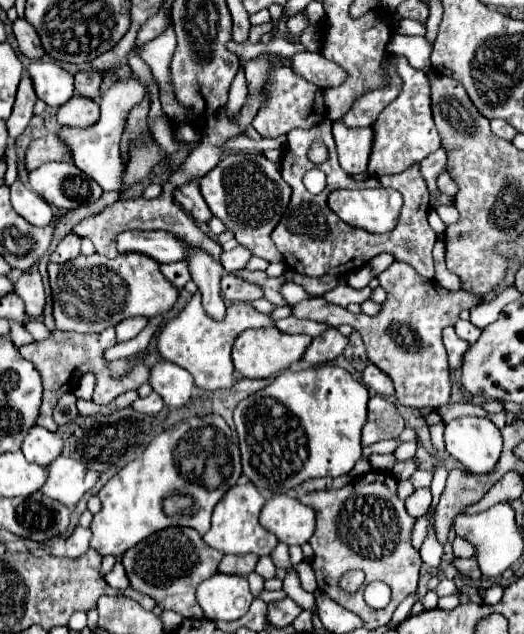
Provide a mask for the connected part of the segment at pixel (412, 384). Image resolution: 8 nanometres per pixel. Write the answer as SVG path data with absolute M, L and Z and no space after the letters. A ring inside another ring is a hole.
M393 262L385 272L377 276L380 286L387 292L387 300L381 304L381 312L375 316L351 314L337 304L329 304L325 298L311 298L303 304L297 304L293 316L323 322L327 326L349 324L357 330L365 342L367 358L391 376L397 400L409 408L441 408L449 402L451 384L449 384L449 364L447 352L441 342L441 330L453 326L459 320L463 308L473 308L483 302L481 296L471 296L469 292L449 292L439 288L435 280L419 276L409 264Z

